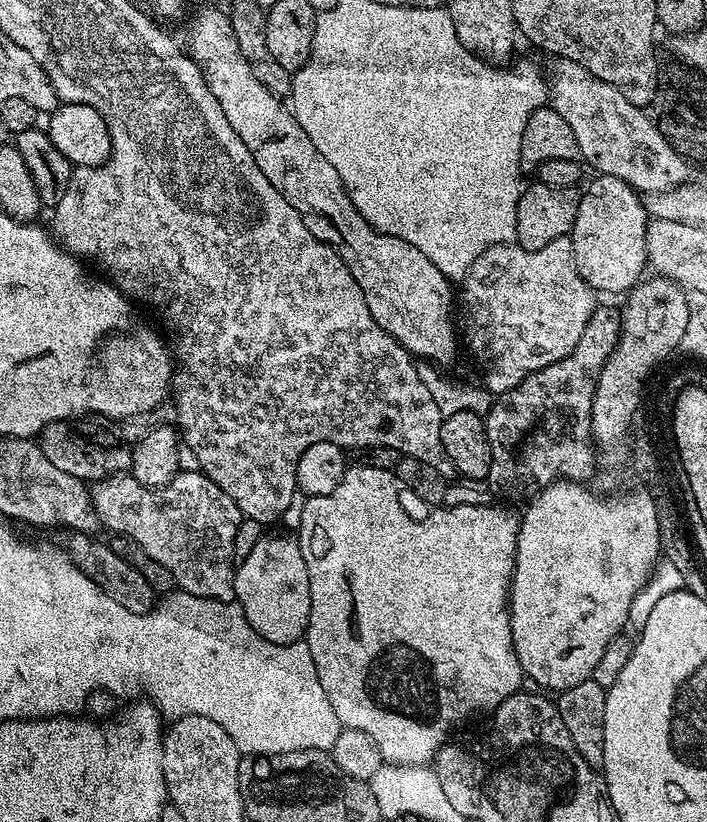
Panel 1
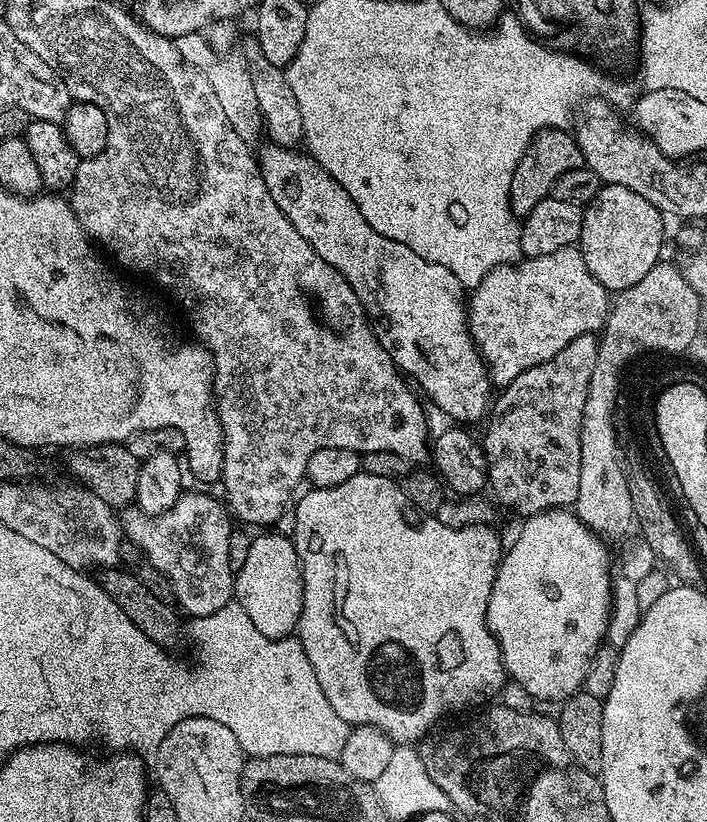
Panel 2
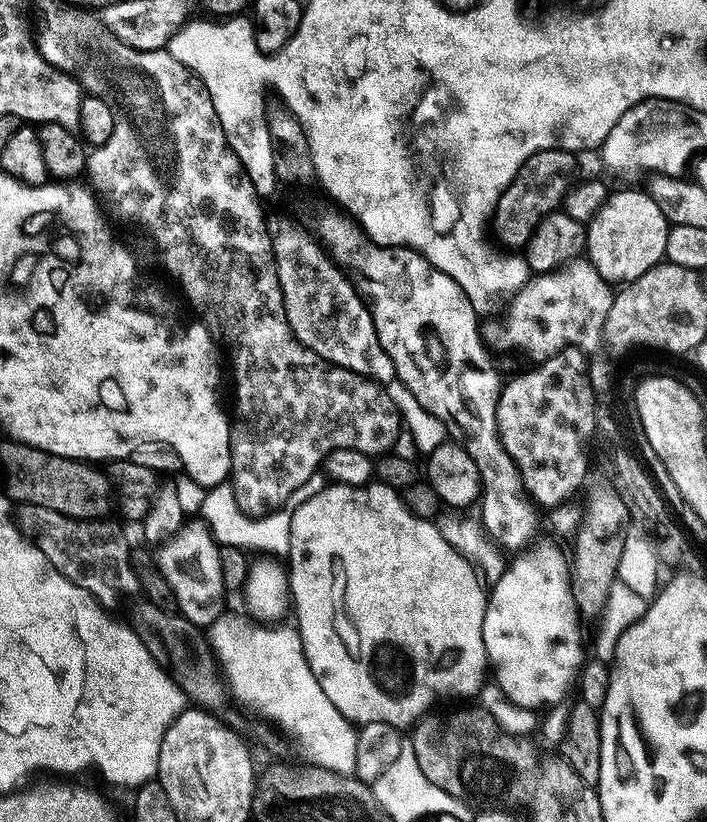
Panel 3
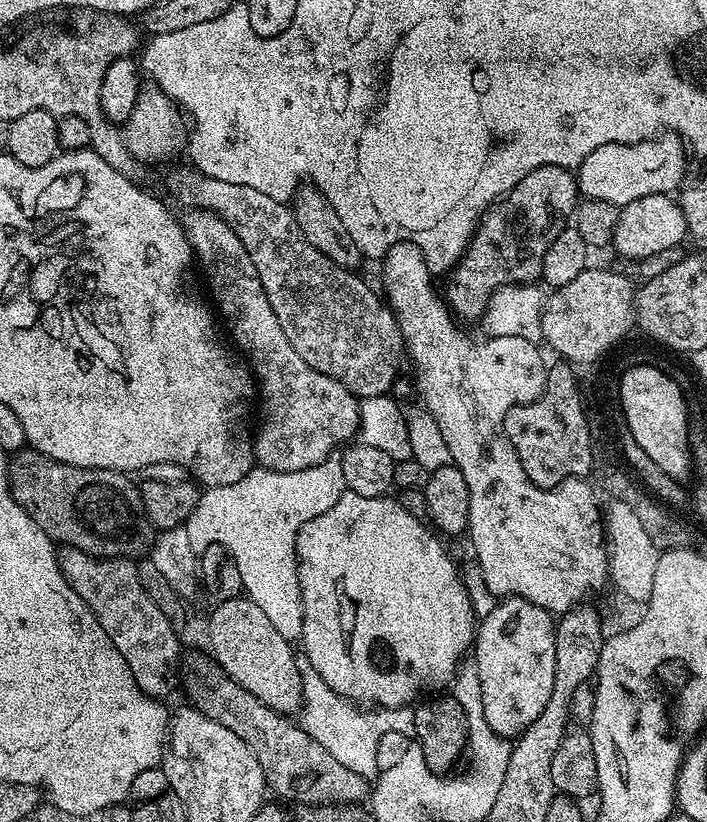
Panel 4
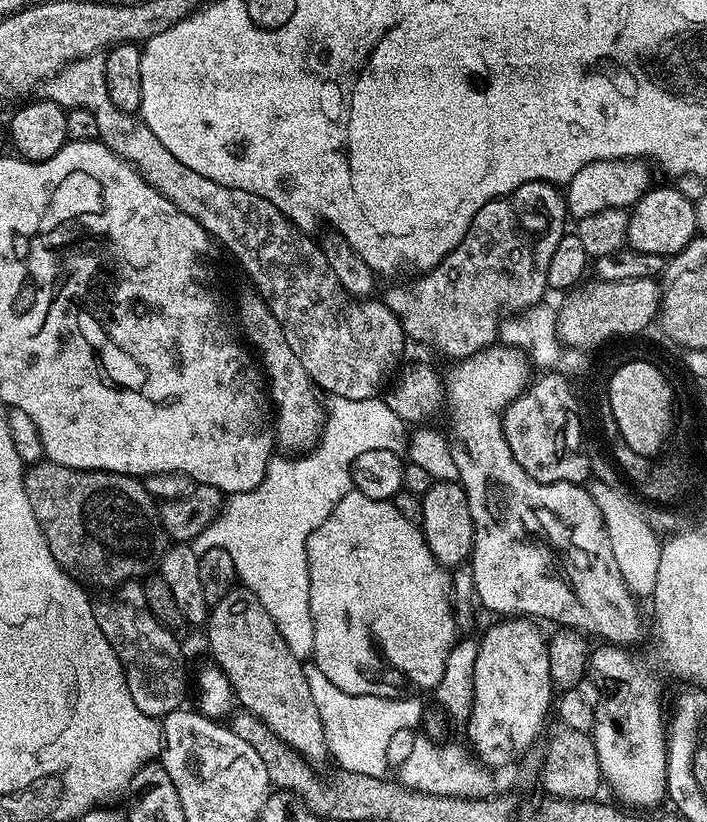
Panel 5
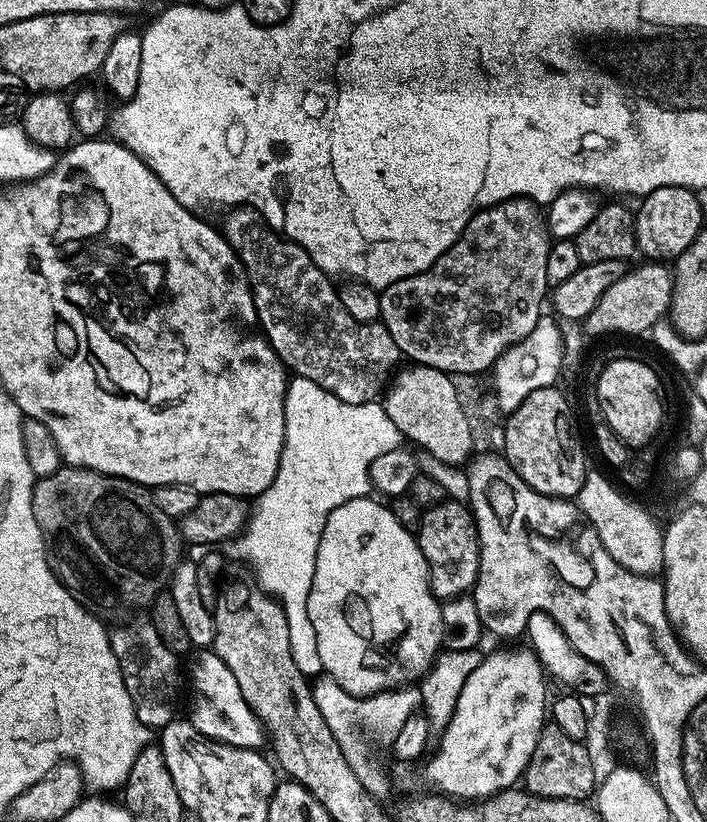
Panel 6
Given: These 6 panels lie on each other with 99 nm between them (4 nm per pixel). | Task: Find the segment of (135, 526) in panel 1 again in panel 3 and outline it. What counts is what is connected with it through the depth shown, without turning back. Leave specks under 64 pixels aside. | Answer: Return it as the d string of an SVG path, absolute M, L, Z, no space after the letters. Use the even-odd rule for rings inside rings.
M200 522L185 523L176 535L167 540L155 553L170 590L174 590L176 607L181 616L194 622L199 628L207 629L224 612L224 583L222 582L221 545L213 539L212 533Z

